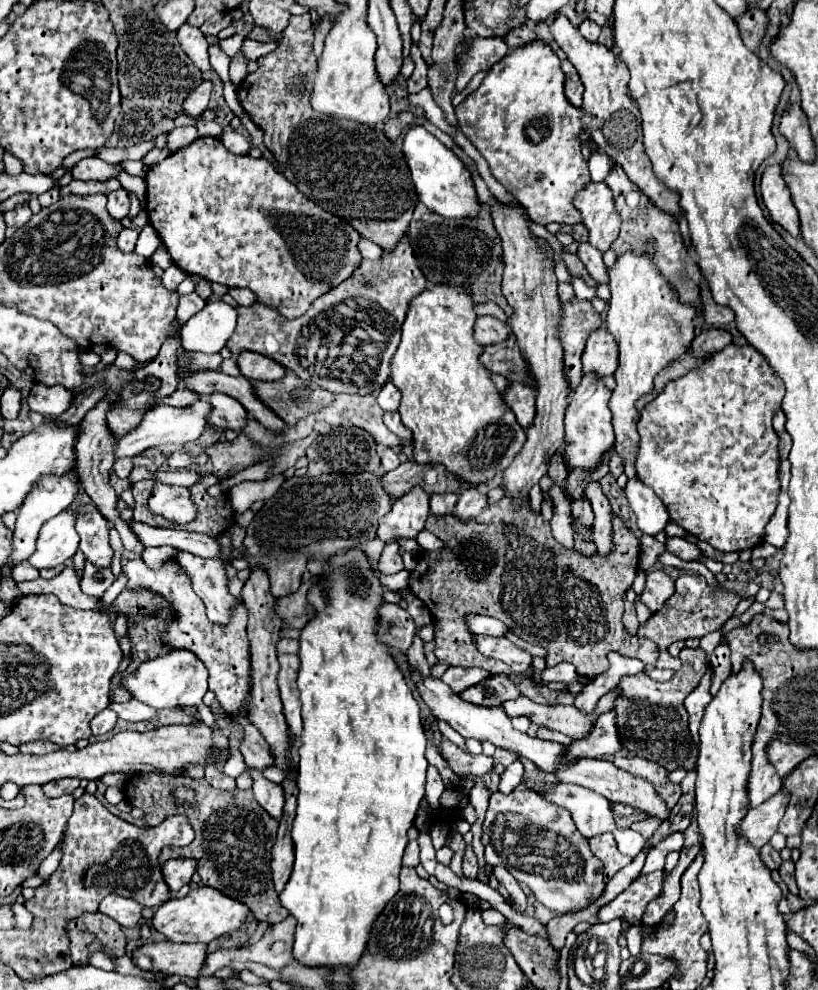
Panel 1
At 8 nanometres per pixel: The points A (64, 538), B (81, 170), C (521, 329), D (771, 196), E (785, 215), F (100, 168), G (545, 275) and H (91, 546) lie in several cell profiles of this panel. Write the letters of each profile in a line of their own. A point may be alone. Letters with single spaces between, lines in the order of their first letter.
A
B F
C G
D E
H

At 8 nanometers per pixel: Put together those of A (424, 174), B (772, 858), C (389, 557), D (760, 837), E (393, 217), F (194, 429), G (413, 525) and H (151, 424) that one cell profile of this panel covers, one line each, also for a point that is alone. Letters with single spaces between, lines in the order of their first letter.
A
B
C
D
E
F H
G

